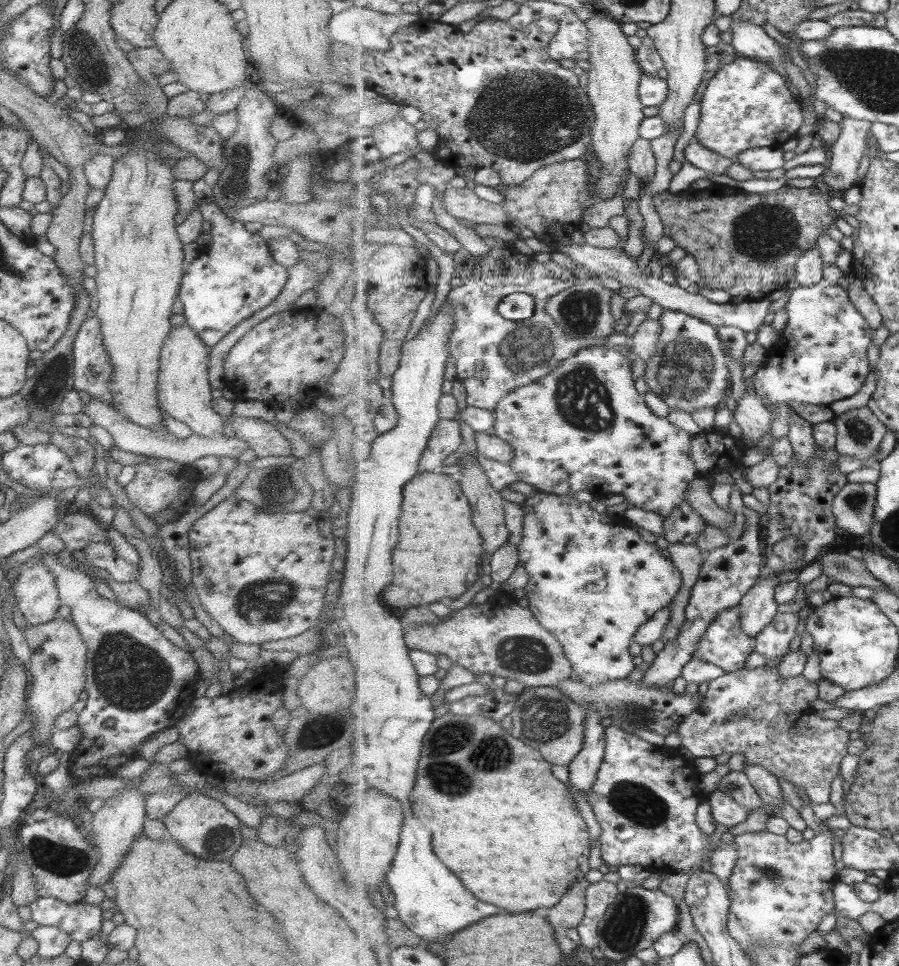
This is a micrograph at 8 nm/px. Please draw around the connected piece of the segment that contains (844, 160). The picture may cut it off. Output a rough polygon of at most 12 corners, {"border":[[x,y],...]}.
{"border":[[845,115],[823,184],[857,185],[872,123]]}

